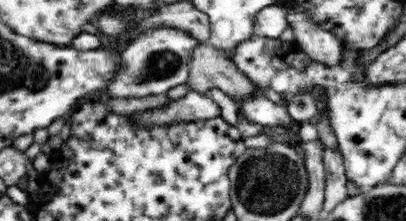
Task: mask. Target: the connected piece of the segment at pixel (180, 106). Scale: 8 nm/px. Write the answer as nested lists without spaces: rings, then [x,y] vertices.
[[[188,91],[178,100],[170,101],[161,107],[154,107],[127,115],[127,122],[137,128],[160,128],[172,126],[176,122],[206,120],[220,114],[220,108],[209,93]]]

